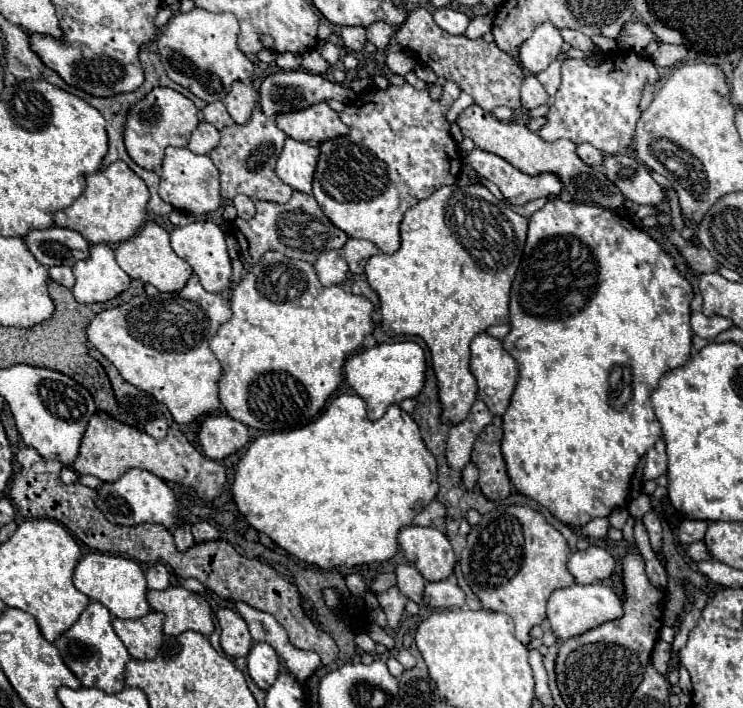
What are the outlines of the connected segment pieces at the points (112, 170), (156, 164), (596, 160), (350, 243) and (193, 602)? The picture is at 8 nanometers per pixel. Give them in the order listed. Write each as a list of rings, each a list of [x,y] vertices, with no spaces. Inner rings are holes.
[[[124,163],[100,169],[86,177],[84,193],[66,209],[54,213],[54,225],[74,229],[82,233],[92,245],[94,243],[122,243],[138,233],[146,219],[146,205],[150,201],[150,191],[146,183]]]
[[[154,87],[142,101],[132,105],[132,109],[128,111],[126,133],[124,133],[124,143],[126,143],[128,155],[144,169],[160,169],[162,159],[164,159],[164,149],[168,145],[172,145],[172,147],[188,145],[192,131],[200,123],[198,115],[200,113],[198,113],[196,105],[182,93],[178,93],[170,87]]]
[[[590,143],[578,145],[578,157],[590,167],[598,167],[604,161],[604,153],[600,149],[596,149],[594,145],[590,145]]]
[[[352,237],[346,241],[342,251],[344,251],[344,259],[346,259],[352,273],[364,273],[366,261],[372,255],[380,253],[380,249],[374,243],[366,241],[366,239],[352,239]]]
[[[168,587],[164,591],[148,591],[148,603],[154,611],[166,615],[164,633],[180,635],[184,631],[198,631],[206,637],[214,631],[210,603],[184,587]]]

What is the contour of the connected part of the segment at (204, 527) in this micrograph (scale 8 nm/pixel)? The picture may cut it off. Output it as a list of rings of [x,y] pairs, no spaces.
[[[196,523],[196,525],[192,525],[192,531],[194,531],[194,537],[196,537],[196,543],[212,541],[212,539],[220,537],[220,531],[210,523]]]

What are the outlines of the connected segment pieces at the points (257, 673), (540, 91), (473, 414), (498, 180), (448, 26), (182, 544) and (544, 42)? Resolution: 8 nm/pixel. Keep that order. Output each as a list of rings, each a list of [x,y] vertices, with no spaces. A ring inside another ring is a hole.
[[[254,643],[248,653],[248,673],[260,689],[268,689],[280,671],[280,657],[268,643]]]
[[[526,75],[522,83],[522,107],[534,109],[538,105],[544,105],[548,101],[548,93],[536,79],[536,75]]]
[[[478,399],[470,411],[470,415],[454,425],[450,429],[450,435],[448,435],[448,447],[446,447],[446,459],[448,459],[448,465],[452,469],[464,469],[466,463],[470,463],[470,453],[472,453],[472,447],[474,447],[474,441],[478,437],[478,433],[492,423],[492,413],[488,411],[488,407],[484,405],[482,399]]]
[[[482,149],[466,153],[464,163],[470,165],[478,175],[496,183],[512,205],[524,205],[538,197],[556,197],[562,191],[562,181],[556,175],[544,173],[530,177],[512,167],[506,159]]]
[[[442,7],[442,9],[436,9],[434,11],[434,21],[440,29],[452,33],[452,35],[462,35],[470,23],[468,15],[462,13],[462,11],[454,11],[454,9],[448,9],[448,7]]]
[[[182,523],[182,525],[176,527],[174,541],[176,541],[176,547],[180,551],[186,551],[190,545],[194,545],[194,537],[192,537],[192,531],[190,531],[190,525],[188,523]]]
[[[546,21],[534,31],[534,35],[528,41],[522,43],[520,61],[530,73],[540,73],[558,57],[562,43],[564,41],[560,29]]]

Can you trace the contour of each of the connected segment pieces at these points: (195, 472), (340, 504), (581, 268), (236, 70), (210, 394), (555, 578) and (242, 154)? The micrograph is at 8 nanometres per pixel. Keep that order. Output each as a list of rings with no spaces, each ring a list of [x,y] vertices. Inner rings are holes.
[[[102,411],[94,413],[84,433],[80,455],[74,461],[72,469],[78,475],[94,475],[102,479],[104,483],[114,483],[118,481],[118,477],[122,477],[122,473],[126,473],[132,467],[150,471],[164,481],[200,489],[202,501],[212,501],[214,497],[222,495],[226,487],[226,467],[214,459],[208,459],[202,451],[198,451],[182,435],[180,429],[172,427],[168,429],[168,435],[164,439],[154,439],[136,427],[130,427],[126,423],[112,419],[108,413],[102,413]]]
[[[338,395],[336,399],[330,401],[330,405],[322,411],[322,415],[316,421],[312,421],[300,429],[294,429],[294,431],[266,433],[266,435],[260,435],[254,443],[250,443],[242,461],[236,467],[236,475],[234,475],[234,483],[232,483],[232,497],[234,497],[234,503],[238,505],[238,511],[244,515],[246,523],[250,523],[256,531],[266,533],[276,545],[280,545],[288,553],[296,555],[300,561],[318,565],[320,569],[332,569],[338,565],[356,567],[356,565],[370,565],[370,563],[388,561],[396,555],[398,531],[402,527],[408,527],[414,521],[414,517],[418,515],[418,509],[424,509],[438,493],[436,473],[438,473],[436,459],[426,449],[416,421],[406,411],[402,411],[398,405],[390,405],[382,419],[370,421],[366,415],[366,403],[360,395]]]
[[[560,199],[548,201],[530,217],[528,241],[524,257],[512,283],[510,297],[510,333],[502,339],[502,347],[518,361],[518,385],[510,399],[510,407],[504,413],[504,439],[502,455],[508,467],[514,489],[526,497],[532,497],[540,505],[548,507],[550,513],[570,527],[582,527],[596,517],[608,517],[612,509],[624,507],[628,501],[630,479],[640,457],[658,441],[658,419],[650,405],[650,395],[658,387],[658,379],[688,361],[692,349],[690,329],[690,301],[694,293],[690,283],[678,273],[672,257],[640,227],[636,227],[626,215],[588,203],[564,203]]]
[[[194,7],[170,19],[156,45],[168,77],[206,103],[222,101],[234,81],[250,81],[254,63],[238,49],[238,21],[232,13],[210,13]]]
[[[192,275],[178,293],[132,297],[120,307],[98,313],[88,325],[88,341],[114,363],[128,383],[164,403],[176,423],[188,425],[220,409],[218,381],[222,377],[222,365],[208,343],[210,327],[214,337],[218,327],[230,317],[228,299],[220,293],[204,291],[198,277]]]
[[[508,505],[508,507],[496,507],[482,515],[480,523],[472,527],[466,539],[466,547],[460,553],[460,569],[472,591],[480,597],[484,603],[484,609],[506,613],[516,623],[516,639],[522,643],[530,641],[530,629],[534,625],[540,625],[546,619],[546,601],[556,589],[570,587],[574,583],[574,577],[570,575],[566,563],[568,563],[568,543],[560,531],[556,531],[542,513],[534,511],[528,505]]]
[[[256,109],[246,125],[232,125],[222,129],[220,143],[210,153],[210,159],[220,171],[220,195],[224,199],[234,199],[238,193],[244,193],[252,201],[290,201],[294,189],[290,189],[290,185],[284,185],[274,173],[276,161],[284,147],[284,139],[286,133],[280,131],[276,123],[262,113],[262,109]]]

